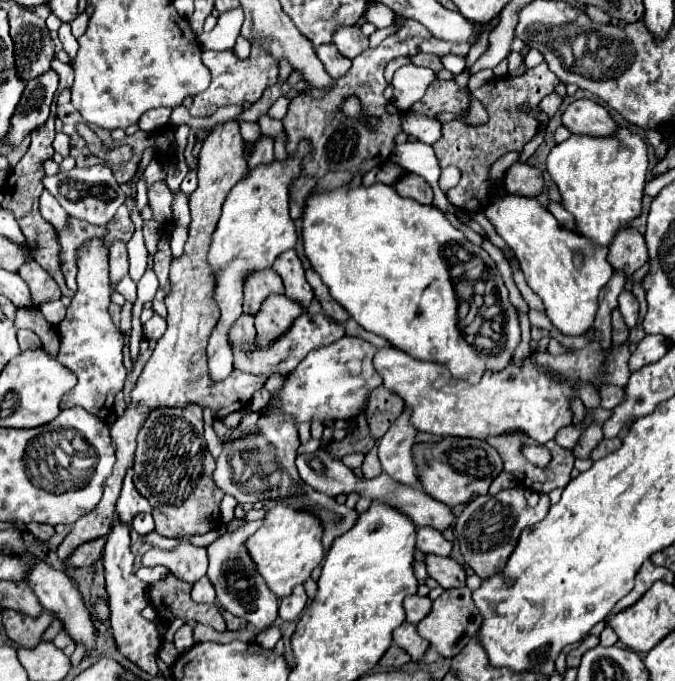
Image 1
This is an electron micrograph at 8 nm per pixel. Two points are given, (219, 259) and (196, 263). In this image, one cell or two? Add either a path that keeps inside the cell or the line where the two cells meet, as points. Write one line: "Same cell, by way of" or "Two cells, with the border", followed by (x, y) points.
Two cells, with the border (209, 342), (212, 331), (219, 321), (219, 307), (214, 299), (215, 274), (211, 272), (207, 256), (224, 201), (232, 187), (238, 182)

